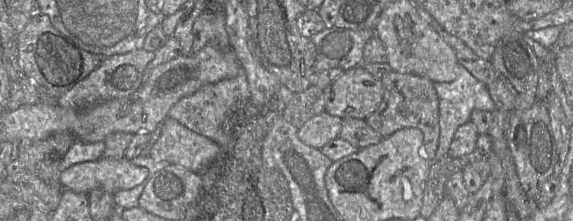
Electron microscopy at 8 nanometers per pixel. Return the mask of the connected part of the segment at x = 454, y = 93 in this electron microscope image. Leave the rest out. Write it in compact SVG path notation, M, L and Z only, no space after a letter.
M458 63L456 67L456 79L448 83L434 83L439 99L439 144L436 151L436 155L433 161L438 161L448 156L448 151L457 129L470 122L470 116L473 110L483 110L493 112L495 104L489 95L487 86L476 79L464 66Z

